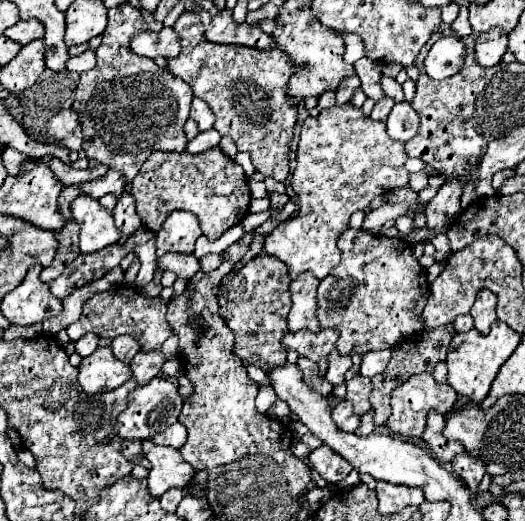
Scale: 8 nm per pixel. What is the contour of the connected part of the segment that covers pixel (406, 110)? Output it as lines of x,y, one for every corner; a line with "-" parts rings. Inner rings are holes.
396,103
388,121
388,135
398,141
410,141
418,133
420,117
410,103

